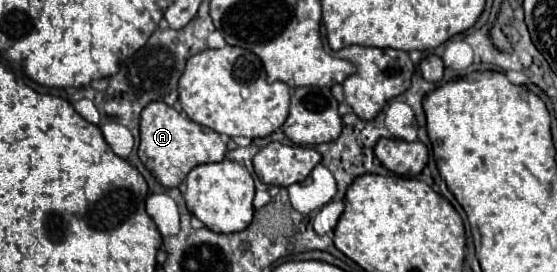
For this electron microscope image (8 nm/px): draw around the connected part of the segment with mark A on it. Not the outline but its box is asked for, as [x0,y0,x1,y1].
[139,102,227,188]

